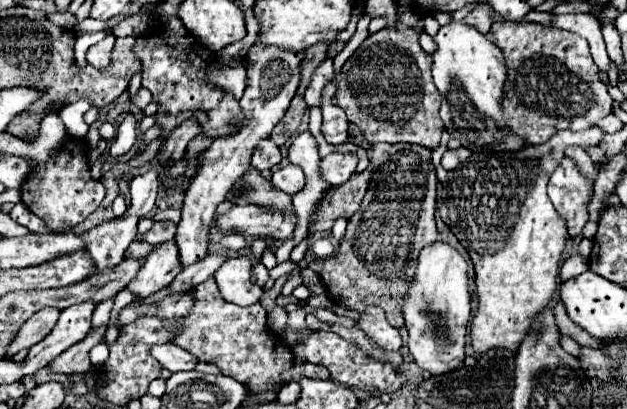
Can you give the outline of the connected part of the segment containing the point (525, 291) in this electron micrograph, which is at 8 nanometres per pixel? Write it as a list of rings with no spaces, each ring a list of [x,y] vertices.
[[[590,127],[586,131],[558,131],[554,137],[550,137],[550,141],[542,145],[524,145],[518,151],[502,153],[472,153],[468,161],[450,171],[448,181],[440,185],[438,213],[442,221],[450,225],[456,239],[466,247],[476,267],[476,293],[480,305],[470,329],[474,351],[484,353],[490,347],[506,347],[516,351],[524,335],[530,331],[532,317],[550,303],[556,289],[558,263],[568,241],[568,229],[564,217],[560,217],[548,199],[546,185],[554,169],[560,165],[566,147],[578,145],[582,149],[590,149],[596,147],[604,135],[604,129],[600,127]]]

